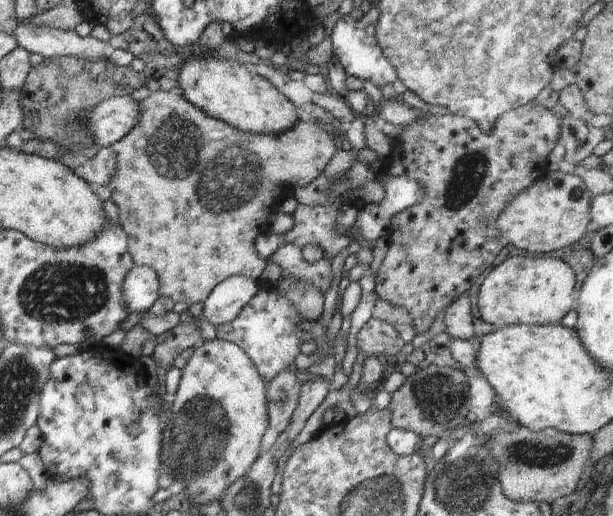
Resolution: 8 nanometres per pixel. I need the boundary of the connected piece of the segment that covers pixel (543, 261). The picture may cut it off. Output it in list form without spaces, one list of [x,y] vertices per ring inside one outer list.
[[[508,257],[492,267],[479,288],[478,308],[481,319],[493,328],[527,324],[530,326],[559,323],[576,307],[576,275],[559,258]]]

